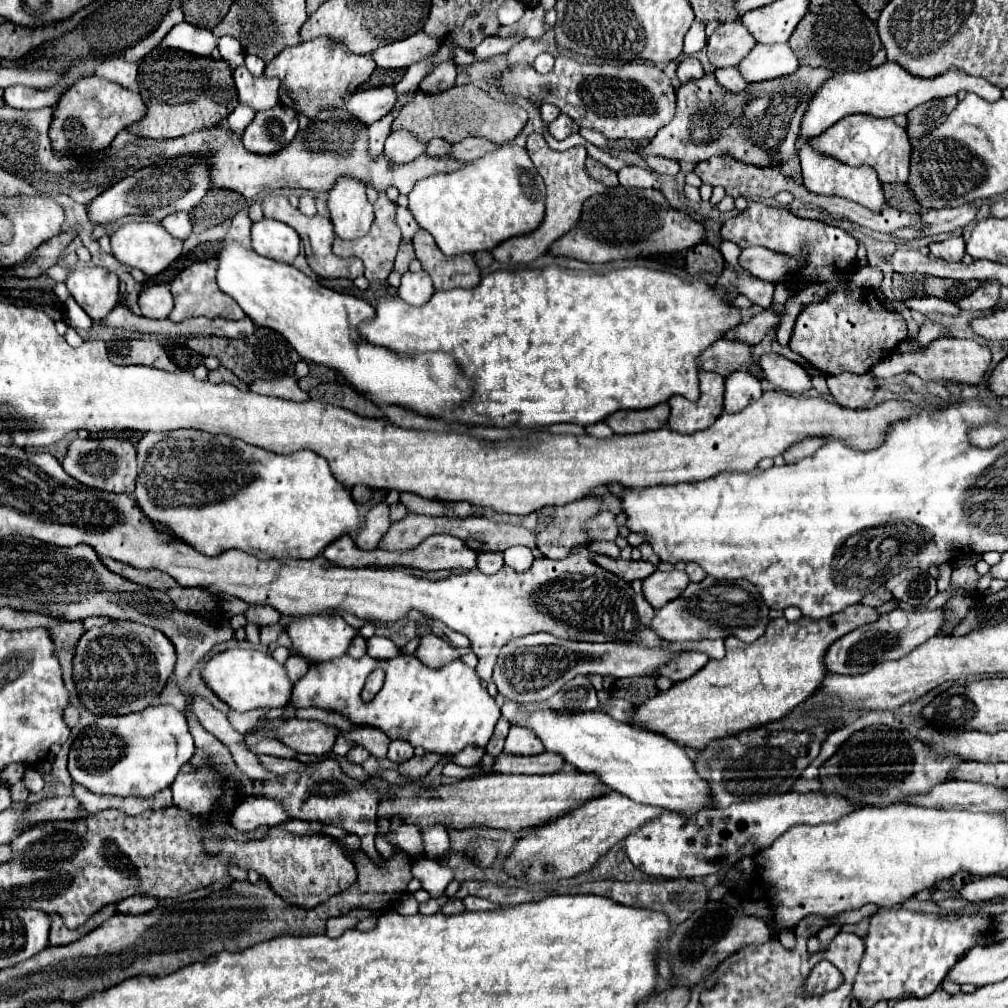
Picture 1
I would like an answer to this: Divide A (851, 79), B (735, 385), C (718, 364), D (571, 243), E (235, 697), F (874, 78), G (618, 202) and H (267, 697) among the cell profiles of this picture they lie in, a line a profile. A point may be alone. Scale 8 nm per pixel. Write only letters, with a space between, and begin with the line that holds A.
A F
B
C
D G
E H

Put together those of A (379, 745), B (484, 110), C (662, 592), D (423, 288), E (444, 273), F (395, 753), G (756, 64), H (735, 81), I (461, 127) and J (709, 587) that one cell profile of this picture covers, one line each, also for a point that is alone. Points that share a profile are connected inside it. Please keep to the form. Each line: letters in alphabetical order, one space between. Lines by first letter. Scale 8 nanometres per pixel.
A
B I
C
D
E
F
G
H
J

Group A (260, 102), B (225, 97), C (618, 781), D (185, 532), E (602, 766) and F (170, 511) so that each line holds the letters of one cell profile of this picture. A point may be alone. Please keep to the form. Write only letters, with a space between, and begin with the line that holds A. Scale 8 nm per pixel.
A
B
C E
D F

